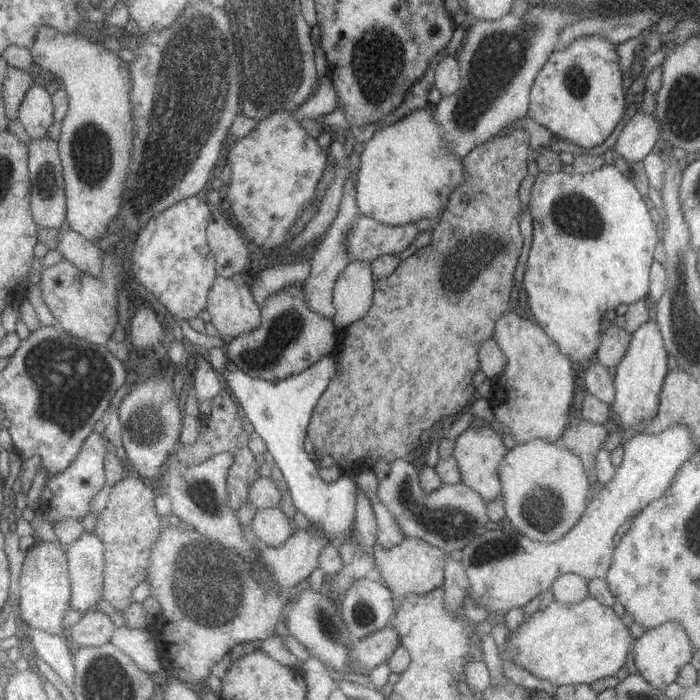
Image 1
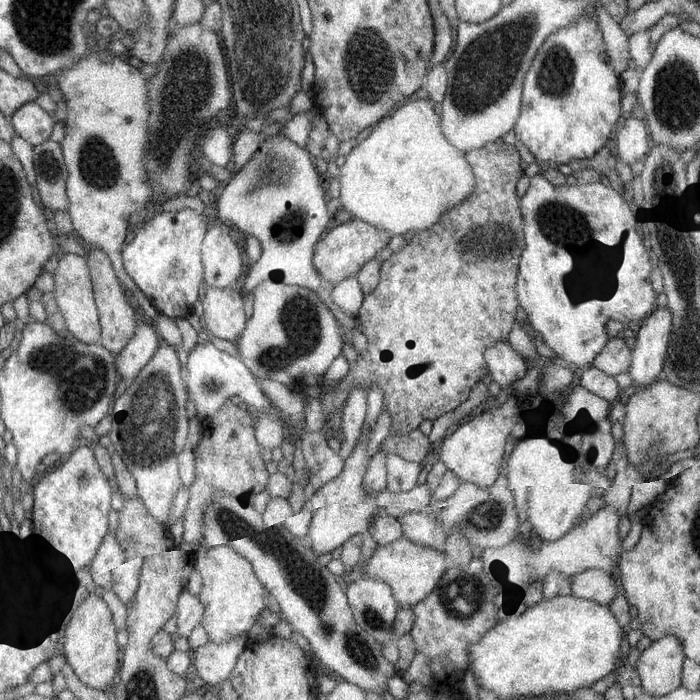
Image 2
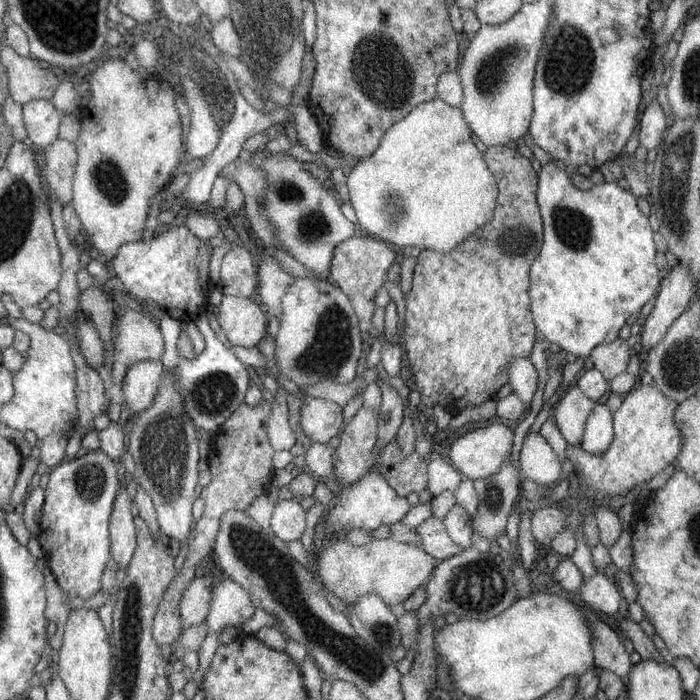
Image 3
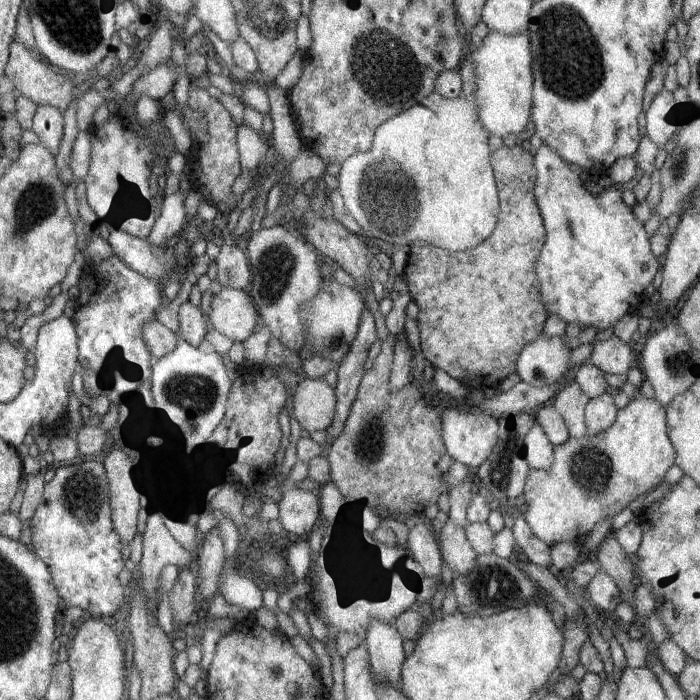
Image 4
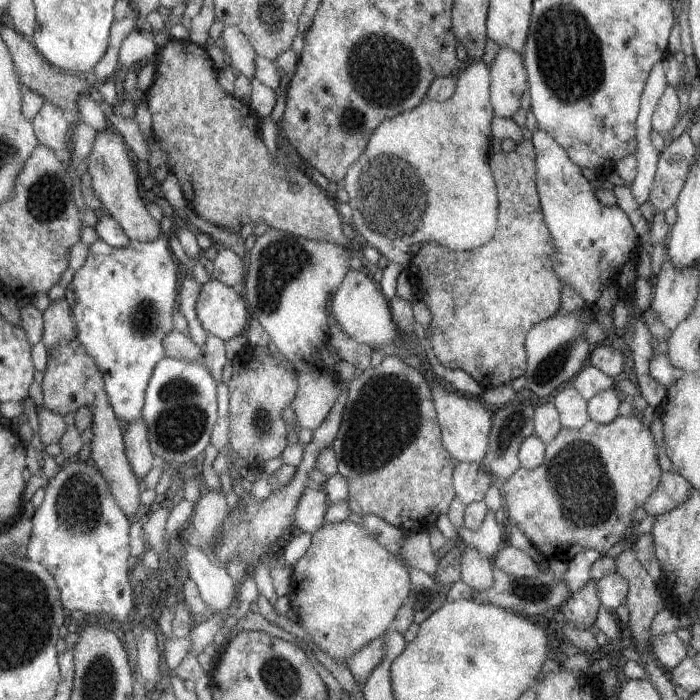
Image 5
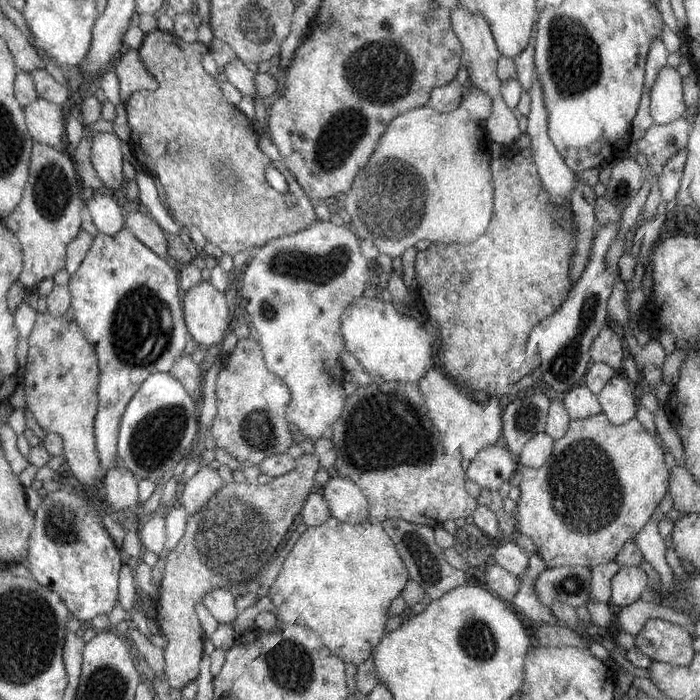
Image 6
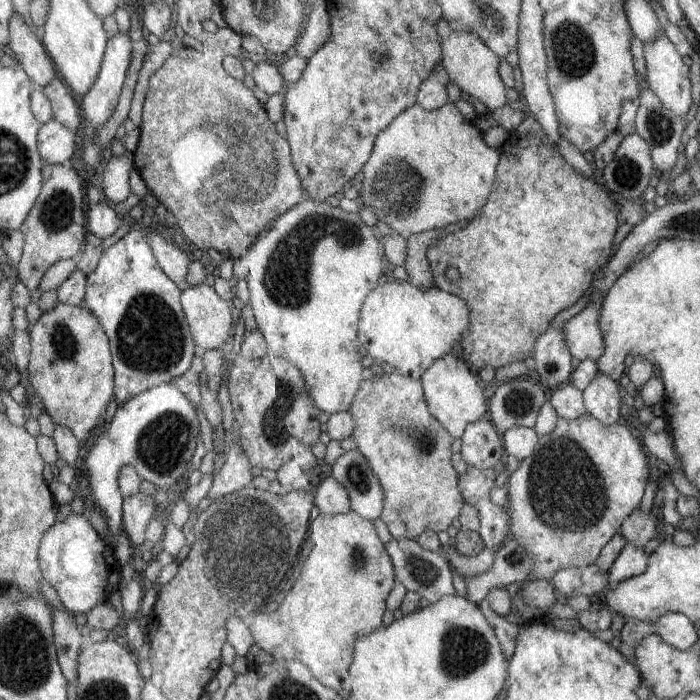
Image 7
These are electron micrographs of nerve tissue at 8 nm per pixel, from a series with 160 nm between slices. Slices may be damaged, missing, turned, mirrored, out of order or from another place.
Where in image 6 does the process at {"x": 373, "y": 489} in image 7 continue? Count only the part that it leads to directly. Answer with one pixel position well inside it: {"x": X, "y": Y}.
{"x": 349, "y": 505}

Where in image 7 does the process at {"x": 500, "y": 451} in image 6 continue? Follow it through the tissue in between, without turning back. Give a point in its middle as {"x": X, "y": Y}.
{"x": 482, "y": 447}

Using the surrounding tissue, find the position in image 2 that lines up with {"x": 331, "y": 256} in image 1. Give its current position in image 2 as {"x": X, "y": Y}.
{"x": 319, "y": 258}

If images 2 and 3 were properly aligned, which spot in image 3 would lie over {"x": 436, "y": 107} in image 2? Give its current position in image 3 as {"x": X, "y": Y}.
{"x": 449, "y": 110}

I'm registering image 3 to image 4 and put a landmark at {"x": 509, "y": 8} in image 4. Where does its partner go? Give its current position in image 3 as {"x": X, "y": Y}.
{"x": 504, "y": 12}

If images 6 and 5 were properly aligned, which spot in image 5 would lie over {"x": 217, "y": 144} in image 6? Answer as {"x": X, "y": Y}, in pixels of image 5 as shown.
{"x": 229, "y": 140}

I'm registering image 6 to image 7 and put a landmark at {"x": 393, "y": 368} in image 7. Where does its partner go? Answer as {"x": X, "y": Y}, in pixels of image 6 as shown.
{"x": 392, "y": 390}

